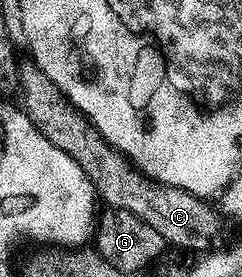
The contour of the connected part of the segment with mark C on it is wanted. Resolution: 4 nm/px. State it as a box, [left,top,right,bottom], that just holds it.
[18,62,221,254]

